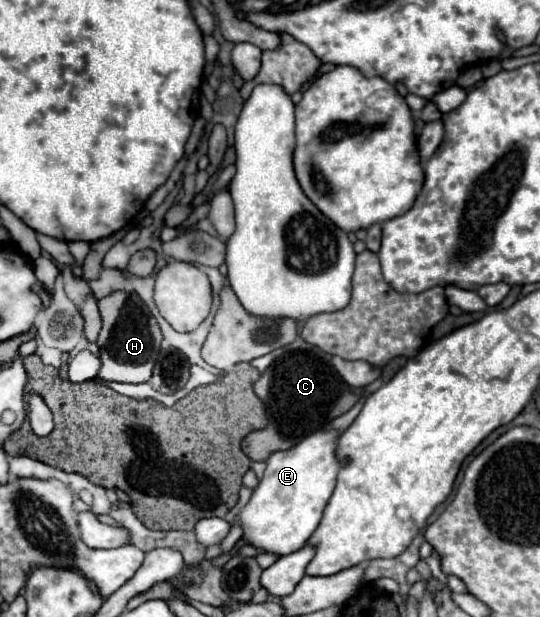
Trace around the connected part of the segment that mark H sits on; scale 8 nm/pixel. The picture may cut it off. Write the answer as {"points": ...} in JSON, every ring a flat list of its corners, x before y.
{"points":[[114,291,98,301,102,313,102,331,98,337,100,347,100,373,98,379,102,381,120,381,120,383,146,383,152,377,154,361,160,353,162,333,158,323,154,321,152,313,140,301,136,293]]}

